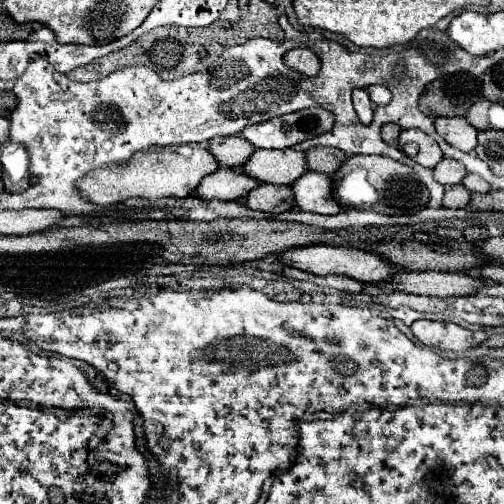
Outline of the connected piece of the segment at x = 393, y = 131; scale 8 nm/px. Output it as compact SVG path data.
M385 124L381 128L381 138L389 144L389 146L397 146L397 136L399 136L401 128L397 124Z

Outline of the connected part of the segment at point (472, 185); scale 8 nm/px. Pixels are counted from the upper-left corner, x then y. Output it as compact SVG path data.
M467 174L467 178L463 180L463 186L467 186L469 192L489 192L491 186L477 174Z

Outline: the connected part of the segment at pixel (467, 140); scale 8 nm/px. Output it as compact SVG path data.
M435 118L435 130L445 138L447 144L463 152L471 152L477 146L477 130L463 118Z

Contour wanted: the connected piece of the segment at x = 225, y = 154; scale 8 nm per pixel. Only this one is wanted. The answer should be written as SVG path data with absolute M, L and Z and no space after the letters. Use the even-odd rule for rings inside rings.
M229 136L229 138L213 138L213 142L207 142L207 150L217 158L219 166L227 168L239 168L247 162L247 158L253 154L253 146L245 142L245 138Z

